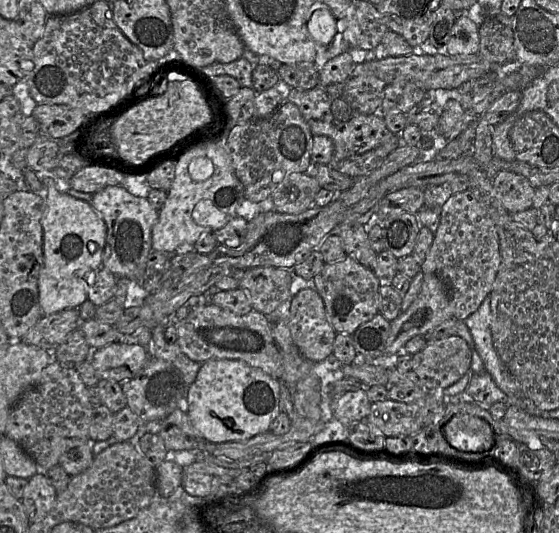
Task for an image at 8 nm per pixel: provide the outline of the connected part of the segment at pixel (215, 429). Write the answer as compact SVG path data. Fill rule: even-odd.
M212 359L201 363L195 381L186 391L186 414L191 424L214 443L242 441L267 432L281 412L279 380L238 360Z

